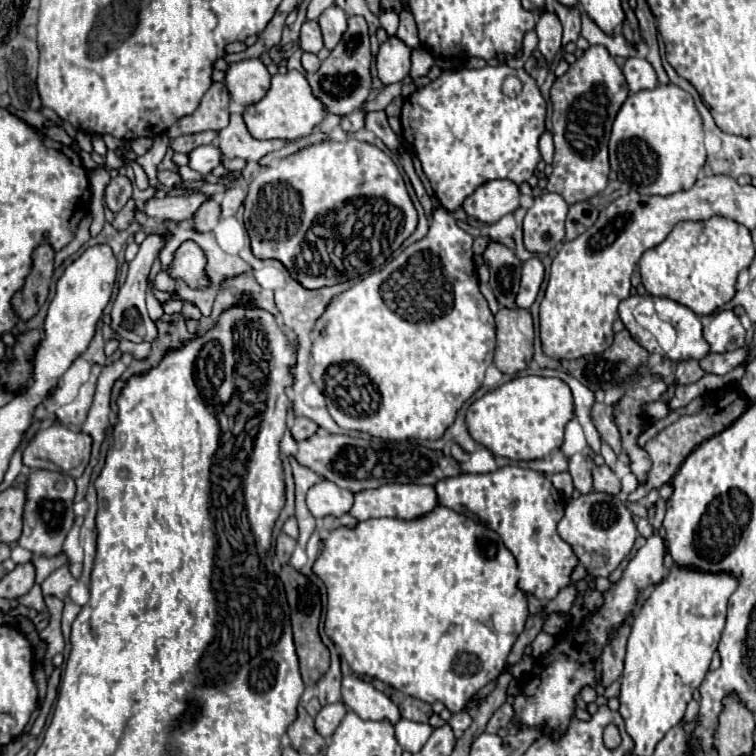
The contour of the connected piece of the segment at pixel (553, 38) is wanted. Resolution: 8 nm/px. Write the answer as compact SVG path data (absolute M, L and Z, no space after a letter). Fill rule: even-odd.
M543 11L539 15L535 31L539 35L539 51L543 59L547 61L547 65L553 65L555 55L561 51L561 23L557 15L551 11Z

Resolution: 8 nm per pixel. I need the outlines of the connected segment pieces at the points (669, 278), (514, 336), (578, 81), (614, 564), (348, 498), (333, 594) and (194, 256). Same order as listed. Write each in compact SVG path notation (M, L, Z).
M711 217L709 221L701 221L701 223L681 221L679 225L675 225L675 229L661 245L643 253L639 261L639 273L643 277L643 285L649 295L673 299L689 307L695 315L707 317L733 299L737 275L753 263L753 257L755 257L755 245L751 241L751 233L747 227L725 217Z
M499 309L495 367L501 373L515 375L529 367L533 359L533 317L527 309Z
M601 45L589 47L569 71L559 77L551 87L553 103L553 141L555 159L553 173L547 181L547 191L559 193L569 205L587 201L607 187L609 153L607 143L611 125L627 99L629 89L621 69Z
M597 491L571 499L565 507L565 517L557 525L557 531L561 539L573 547L579 563L587 569L587 583L595 581L597 577L609 577L621 565L621 561L629 557L637 537L633 515L627 511L619 495Z
M321 481L319 485L311 487L307 493L307 507L315 519L325 519L329 515L341 517L351 511L353 507L353 493L347 489L337 487L331 481Z
M437 507L435 511L413 519L413 521L403 521L403 519L367 519L367 521L359 521L359 525L355 529L335 529L329 533L329 537L323 541L323 551L317 557L313 571L323 579L323 583L327 585L327 617L325 617L325 633L333 639L333 643L341 649L341 655L347 659L349 667L361 675L361 677L371 677L371 679L379 679L387 685L391 685L393 689L417 697L425 703L435 703L441 701L451 713L461 713L461 711L471 711L469 703L471 699L493 679L497 679L505 667L507 667L507 655L515 643L515 637L523 631L525 619L529 615L527 609L527 595L519 589L517 585L517 563L515 557L511 555L511 551L503 545L501 537L469 519L463 517L459 513L455 513L453 509L447 507Z
M183 241L173 255L169 275L173 279L185 281L191 289L205 289L211 283L205 265L207 265L205 251L195 241Z

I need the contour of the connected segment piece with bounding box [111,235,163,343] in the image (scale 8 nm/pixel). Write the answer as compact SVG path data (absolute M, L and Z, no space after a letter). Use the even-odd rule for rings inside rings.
M147 235L147 239L143 241L143 245L139 247L139 253L137 253L137 257L129 263L129 273L127 273L127 279L125 279L125 283L123 283L123 287L119 289L119 295L117 295L117 299L115 299L115 303L113 303L113 309L111 309L111 329L119 335L119 337L123 337L123 339L127 339L127 341L135 341L135 343L139 343L139 341L153 341L153 339L157 339L157 327L153 325L153 321L149 319L149 315L147 315L147 309L145 309L145 287L147 287L147 277L149 277L149 271L151 271L151 265L153 265L153 261L155 261L155 257L159 255L159 249L163 247L163 237L159 237L159 235Z

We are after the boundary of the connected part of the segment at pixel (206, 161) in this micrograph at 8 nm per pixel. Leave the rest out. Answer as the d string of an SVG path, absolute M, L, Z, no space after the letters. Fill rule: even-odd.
M203 145L195 149L195 153L189 153L189 167L203 175L213 171L217 165L221 165L221 149L217 145Z

